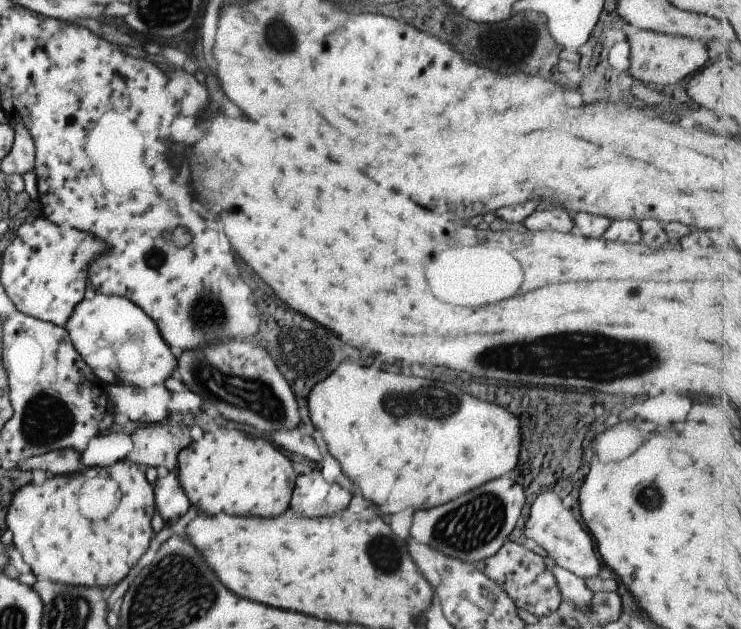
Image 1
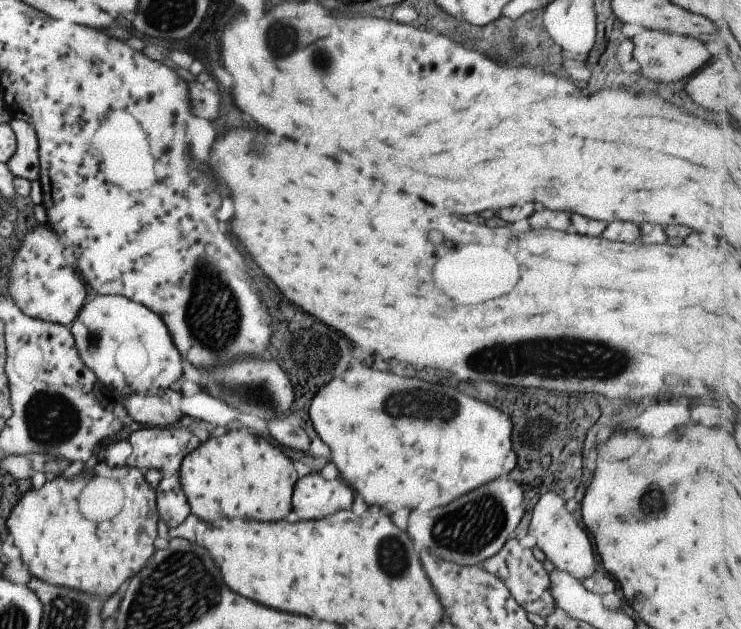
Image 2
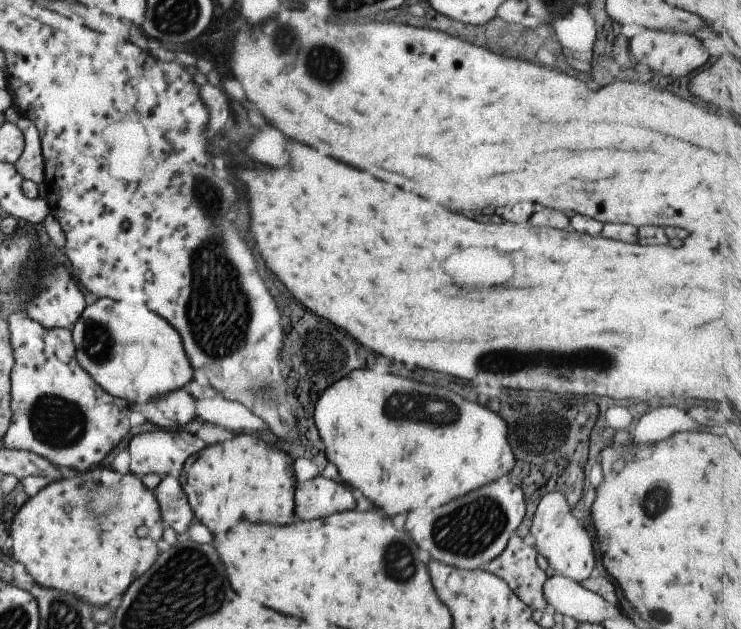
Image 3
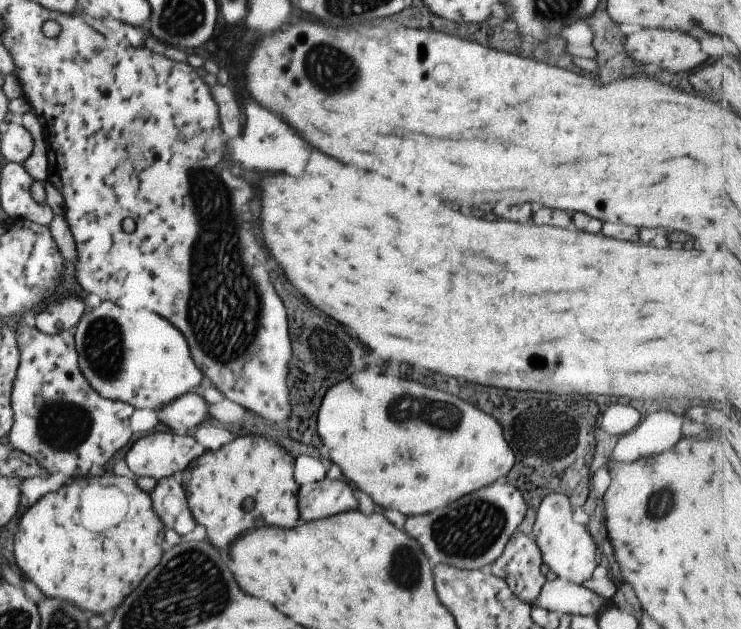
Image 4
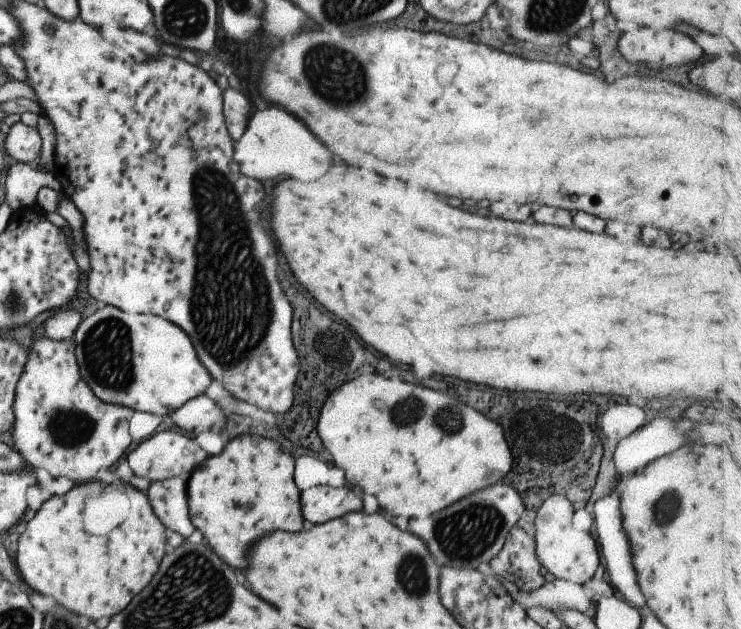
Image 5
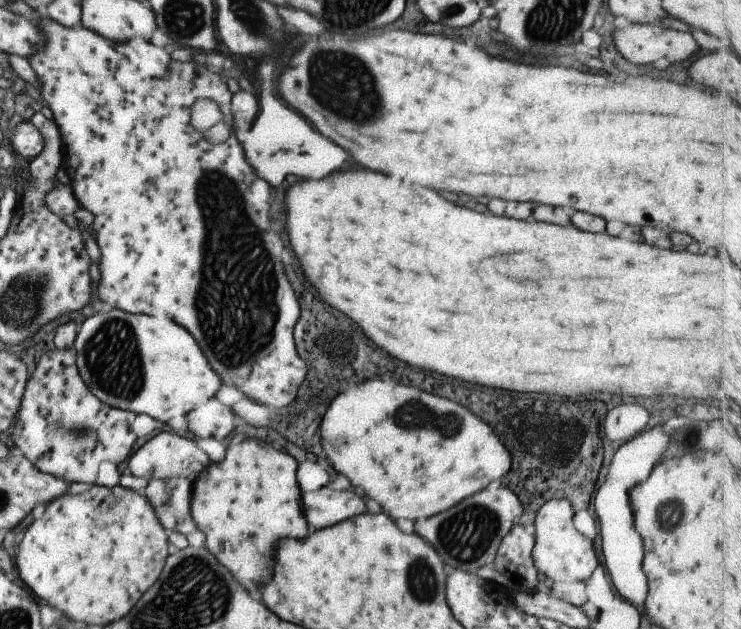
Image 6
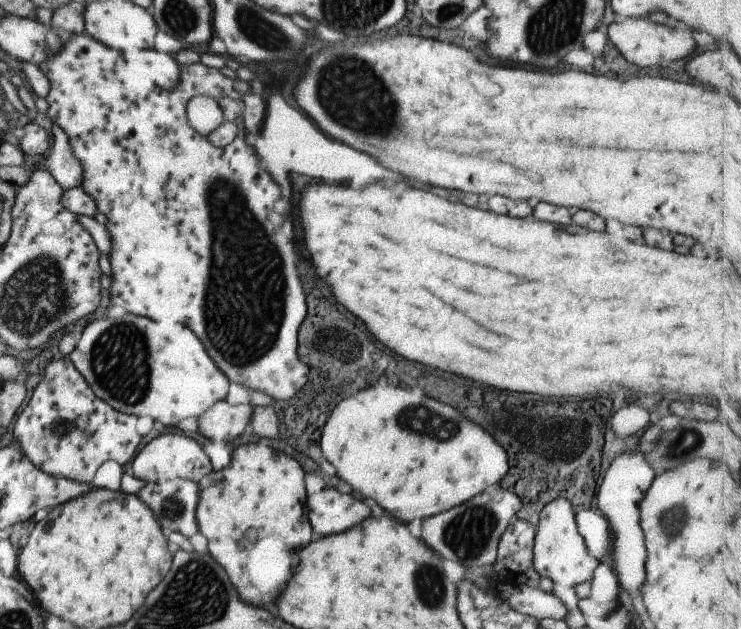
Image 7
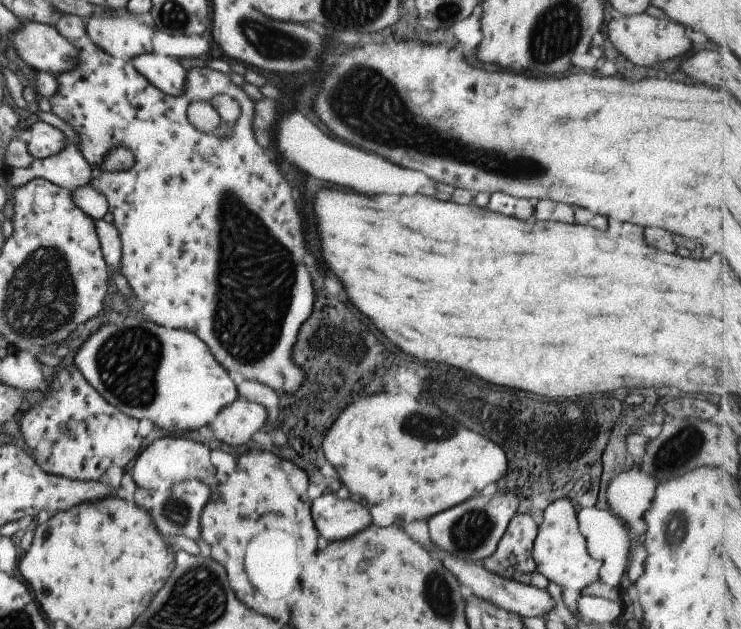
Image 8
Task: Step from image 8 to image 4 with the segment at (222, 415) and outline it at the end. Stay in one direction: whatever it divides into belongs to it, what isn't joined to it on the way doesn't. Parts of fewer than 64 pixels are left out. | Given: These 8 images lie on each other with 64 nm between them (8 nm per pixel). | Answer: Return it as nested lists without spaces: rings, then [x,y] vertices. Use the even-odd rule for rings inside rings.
[[[196,391],[188,392],[154,412],[160,425],[164,424],[181,435],[188,434],[192,428],[202,427],[210,418],[208,403]]]

